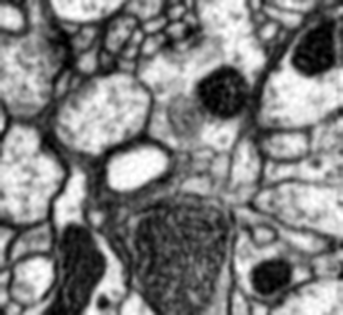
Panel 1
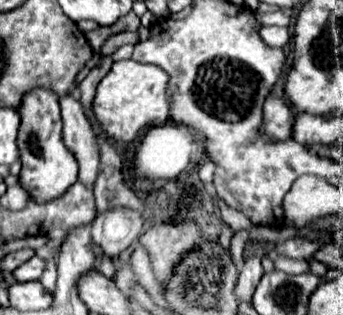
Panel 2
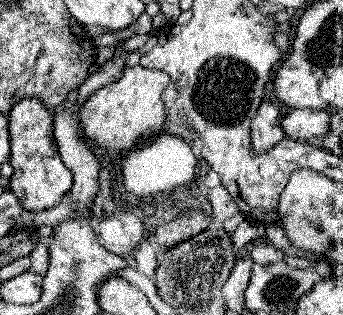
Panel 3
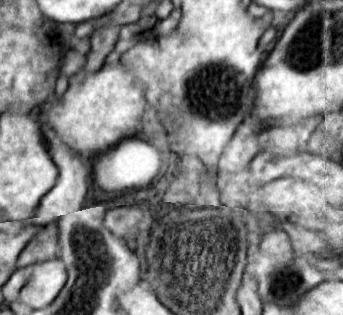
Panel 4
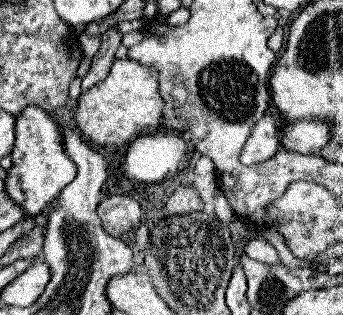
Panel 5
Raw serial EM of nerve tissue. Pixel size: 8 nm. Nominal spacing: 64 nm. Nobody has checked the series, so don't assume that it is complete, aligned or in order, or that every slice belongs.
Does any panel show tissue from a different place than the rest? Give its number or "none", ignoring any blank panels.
none

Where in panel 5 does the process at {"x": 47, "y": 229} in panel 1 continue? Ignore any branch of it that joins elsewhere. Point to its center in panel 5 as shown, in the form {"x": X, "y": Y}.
{"x": 30, "y": 246}

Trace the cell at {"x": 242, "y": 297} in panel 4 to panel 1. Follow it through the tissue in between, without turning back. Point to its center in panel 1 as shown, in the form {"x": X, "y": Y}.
{"x": 240, "y": 305}

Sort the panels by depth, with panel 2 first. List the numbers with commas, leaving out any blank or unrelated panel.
2, 3, 5, 4, 1

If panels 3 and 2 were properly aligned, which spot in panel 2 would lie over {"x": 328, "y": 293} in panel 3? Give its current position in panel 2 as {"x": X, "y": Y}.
{"x": 327, "y": 295}

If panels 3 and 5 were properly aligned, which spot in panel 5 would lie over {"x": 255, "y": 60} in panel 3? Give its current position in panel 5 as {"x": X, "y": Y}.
{"x": 260, "y": 63}

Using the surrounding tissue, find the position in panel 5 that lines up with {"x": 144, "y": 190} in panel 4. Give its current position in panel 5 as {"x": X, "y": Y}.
{"x": 155, "y": 185}

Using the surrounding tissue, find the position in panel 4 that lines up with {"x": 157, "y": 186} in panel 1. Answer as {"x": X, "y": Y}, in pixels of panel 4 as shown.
{"x": 145, "y": 185}

